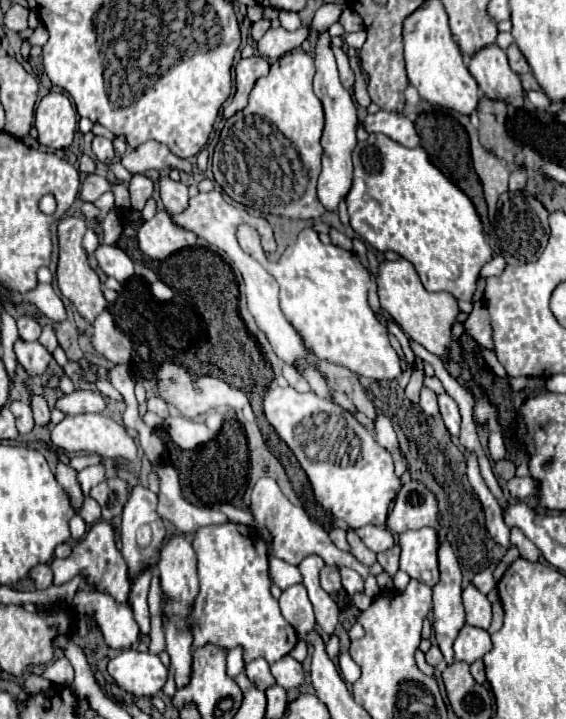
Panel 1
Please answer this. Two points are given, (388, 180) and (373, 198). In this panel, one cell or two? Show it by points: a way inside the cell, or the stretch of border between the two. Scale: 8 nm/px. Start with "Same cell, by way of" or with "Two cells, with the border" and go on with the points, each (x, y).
Same cell, by way of (382, 198)

